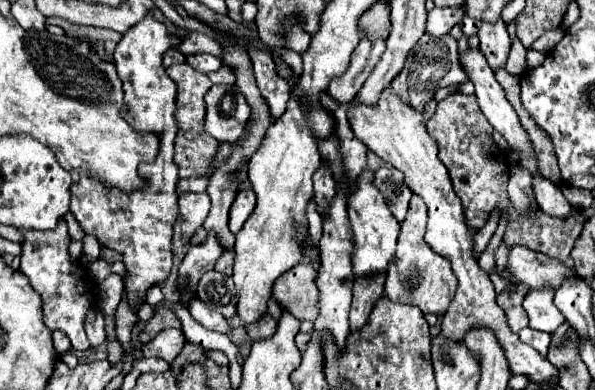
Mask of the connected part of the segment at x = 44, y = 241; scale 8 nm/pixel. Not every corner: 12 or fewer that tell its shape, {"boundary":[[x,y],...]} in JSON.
{"boundary":[[67,224],[25,230],[21,272],[43,298],[49,330],[89,350],[85,314],[97,306],[71,260]]}

